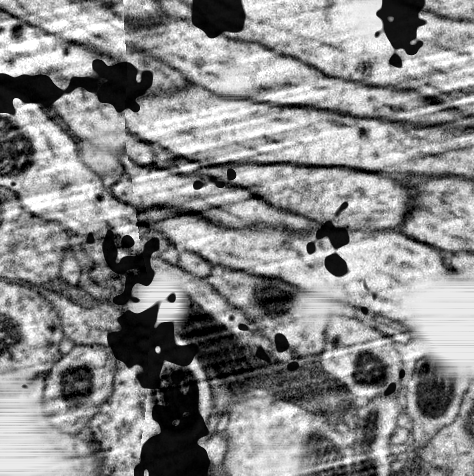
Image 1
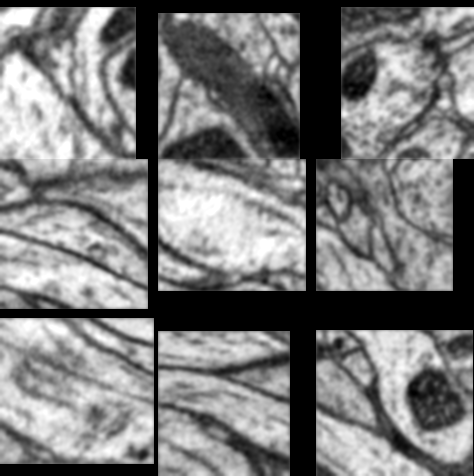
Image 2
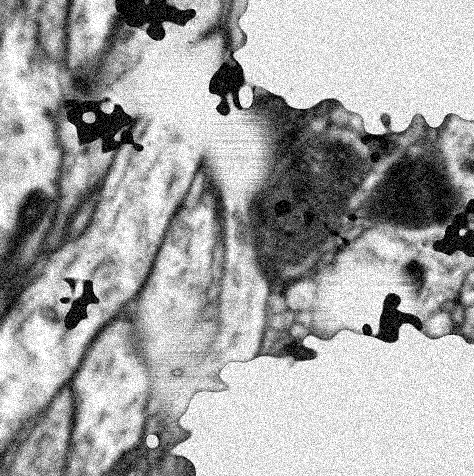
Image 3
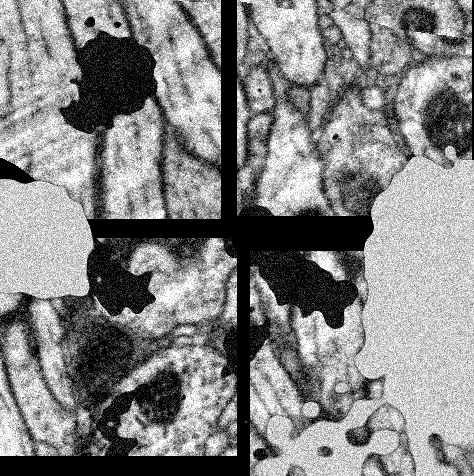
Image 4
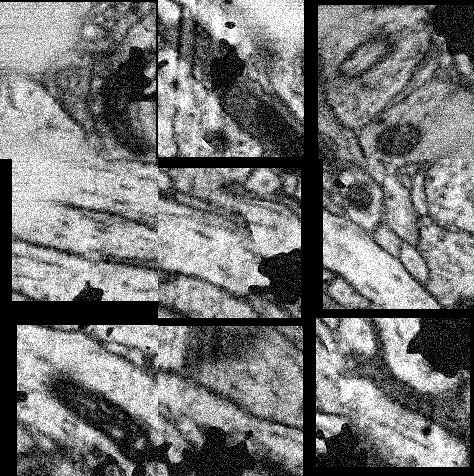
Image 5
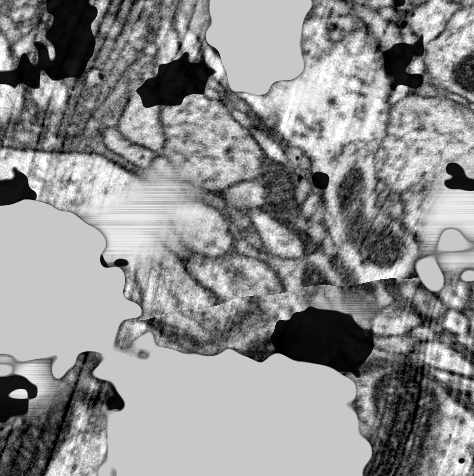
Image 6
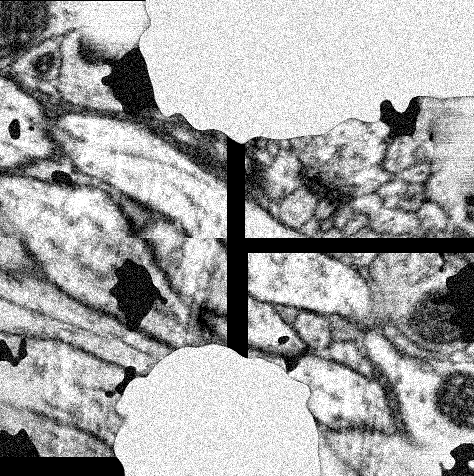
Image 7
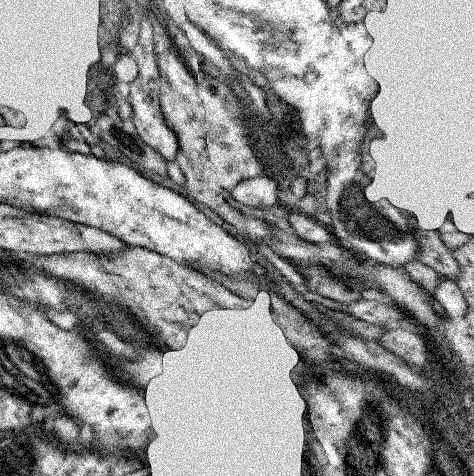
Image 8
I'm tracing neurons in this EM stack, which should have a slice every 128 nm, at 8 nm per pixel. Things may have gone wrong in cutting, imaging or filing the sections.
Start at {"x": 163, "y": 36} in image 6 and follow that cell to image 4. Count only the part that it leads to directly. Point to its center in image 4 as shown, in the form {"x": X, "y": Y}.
{"x": 45, "y": 420}

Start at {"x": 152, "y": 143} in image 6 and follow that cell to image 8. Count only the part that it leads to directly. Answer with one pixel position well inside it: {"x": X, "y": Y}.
{"x": 146, "y": 115}

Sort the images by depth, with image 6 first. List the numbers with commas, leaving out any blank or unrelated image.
6, 8, 5, 2, 1, 4, 7, 3

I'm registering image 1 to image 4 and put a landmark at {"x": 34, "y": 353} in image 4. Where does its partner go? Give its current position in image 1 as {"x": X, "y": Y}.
{"x": 285, "y": 318}

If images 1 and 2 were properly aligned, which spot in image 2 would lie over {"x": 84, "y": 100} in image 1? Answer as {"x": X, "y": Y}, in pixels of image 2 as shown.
{"x": 357, "y": 430}

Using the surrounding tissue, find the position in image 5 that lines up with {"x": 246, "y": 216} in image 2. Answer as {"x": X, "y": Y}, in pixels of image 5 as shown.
{"x": 248, "y": 258}

